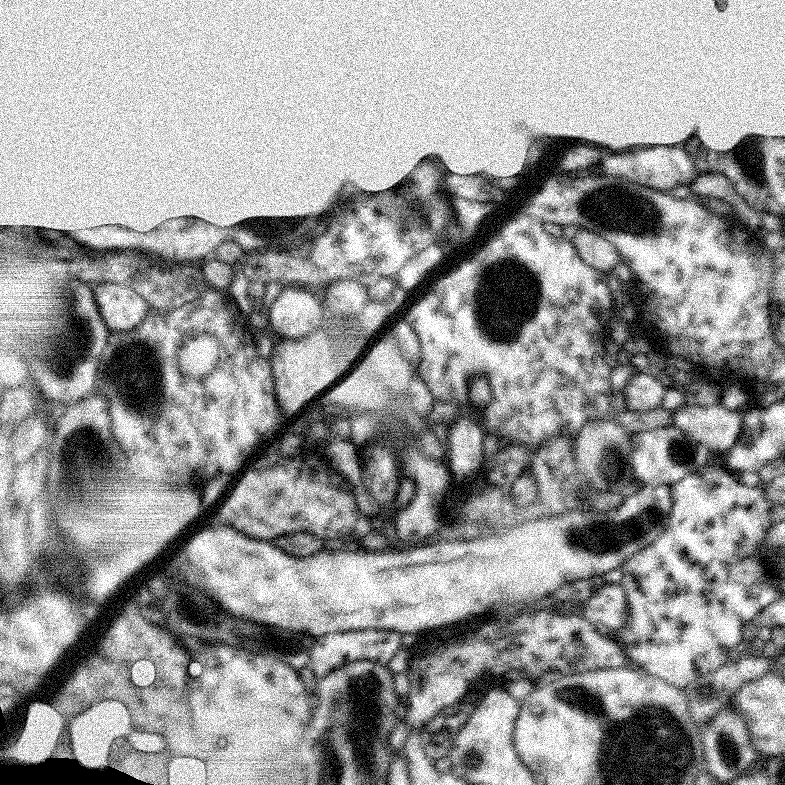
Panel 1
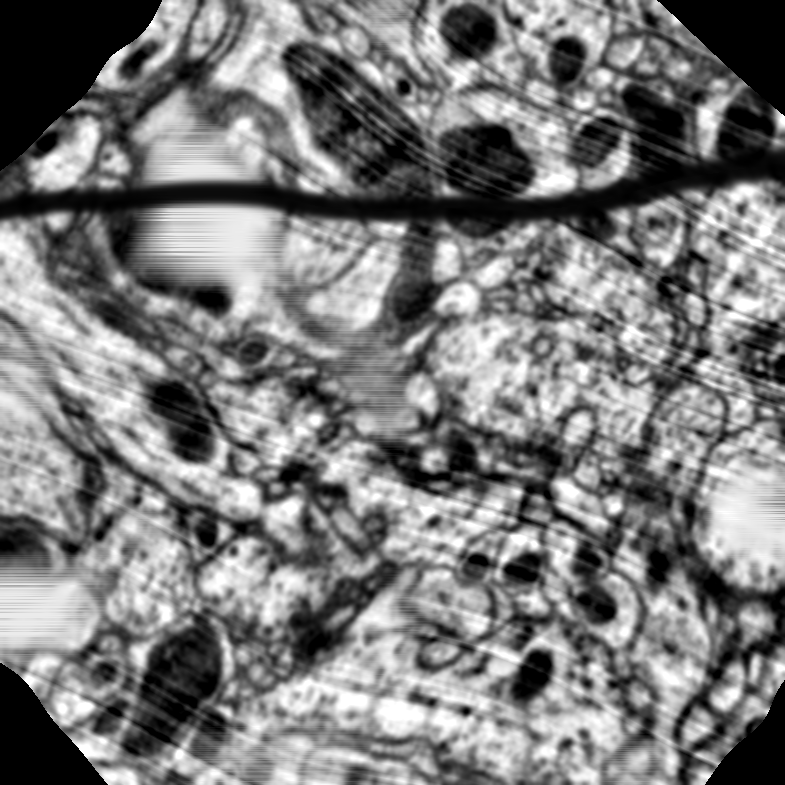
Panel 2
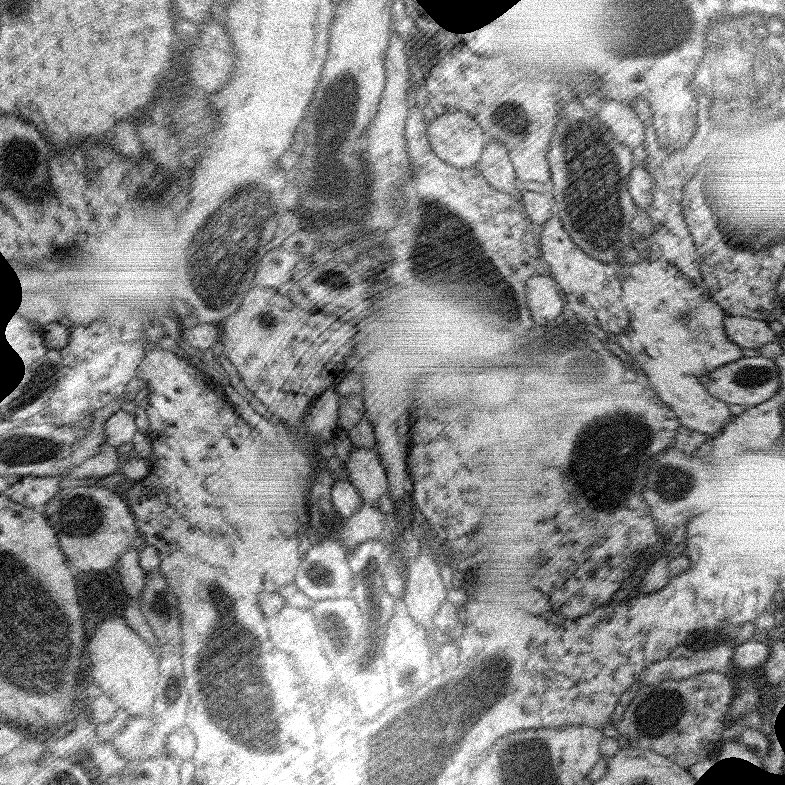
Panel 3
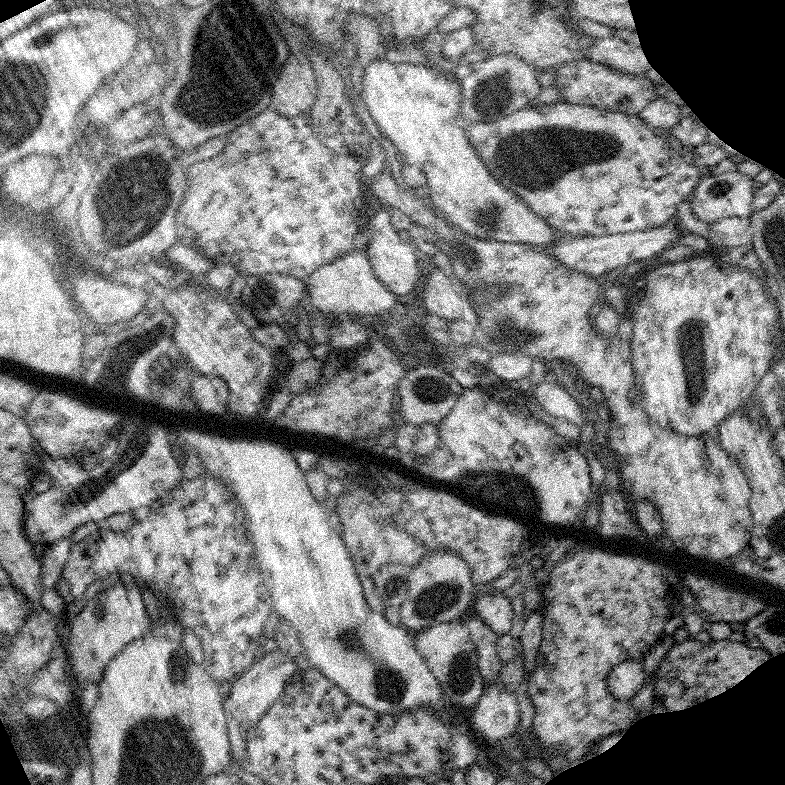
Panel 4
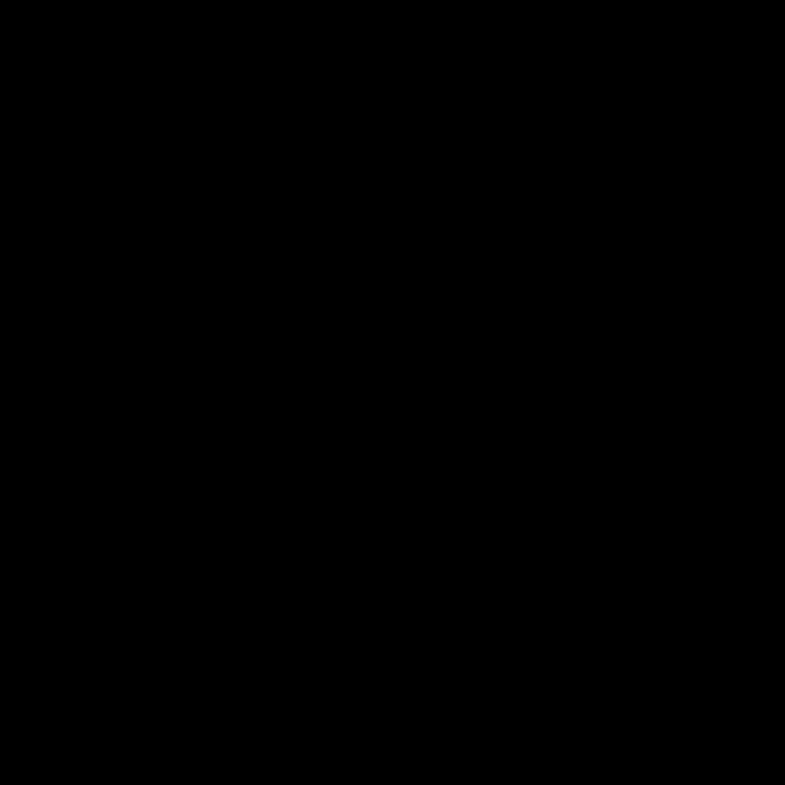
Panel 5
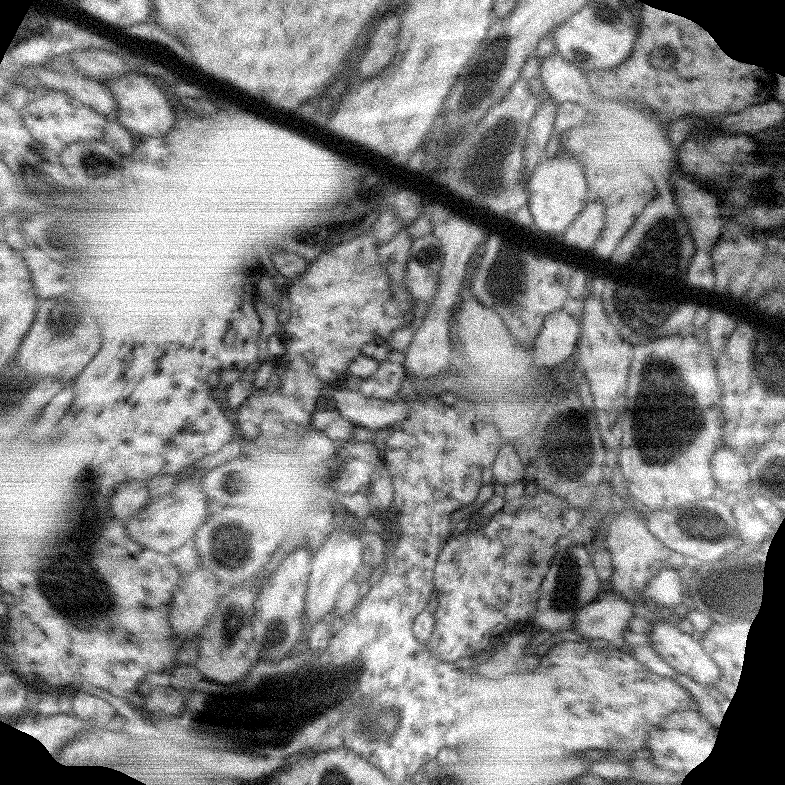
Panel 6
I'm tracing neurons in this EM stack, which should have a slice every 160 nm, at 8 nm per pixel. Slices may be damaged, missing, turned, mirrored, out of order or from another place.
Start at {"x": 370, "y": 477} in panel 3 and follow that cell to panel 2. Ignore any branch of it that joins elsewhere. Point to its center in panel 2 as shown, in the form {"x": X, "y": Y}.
{"x": 421, "y": 392}

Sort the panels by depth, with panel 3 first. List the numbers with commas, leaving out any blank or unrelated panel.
3, 6, 2, 1, 4

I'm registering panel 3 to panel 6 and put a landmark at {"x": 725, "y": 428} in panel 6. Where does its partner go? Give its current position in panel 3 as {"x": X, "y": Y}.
{"x": 729, "y": 301}

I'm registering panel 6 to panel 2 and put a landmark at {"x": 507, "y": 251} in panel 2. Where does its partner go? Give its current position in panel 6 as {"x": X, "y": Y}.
{"x": 530, "y": 471}

